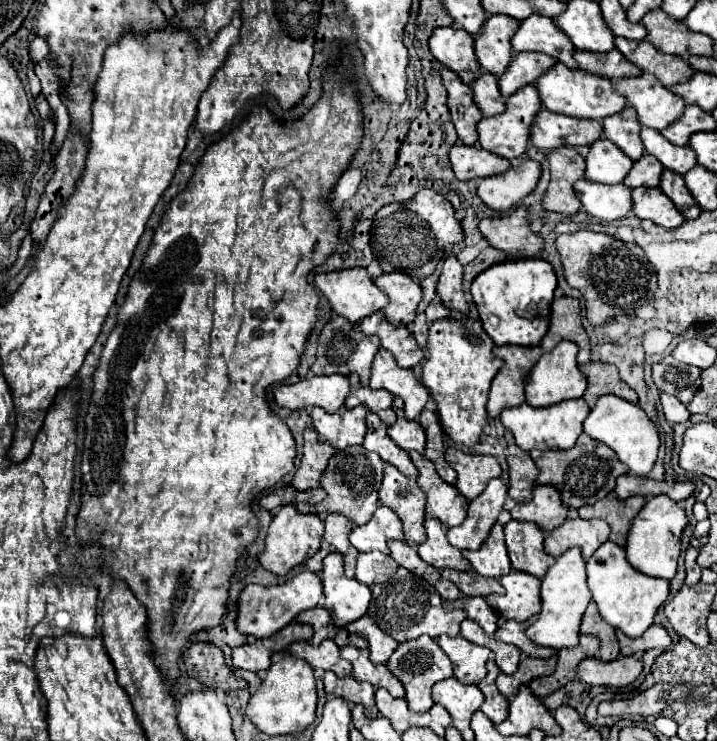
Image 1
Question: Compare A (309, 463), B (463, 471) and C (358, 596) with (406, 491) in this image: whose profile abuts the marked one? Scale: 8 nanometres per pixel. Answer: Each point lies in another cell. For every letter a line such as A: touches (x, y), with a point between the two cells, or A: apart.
A: apart
B: apart
C: apart

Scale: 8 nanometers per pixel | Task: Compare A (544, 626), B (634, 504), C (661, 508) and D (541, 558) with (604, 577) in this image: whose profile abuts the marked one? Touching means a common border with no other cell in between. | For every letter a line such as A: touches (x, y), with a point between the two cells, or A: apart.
A: touches (586, 580)
B: touches (615, 543)
C: touches (640, 570)
D: apart

